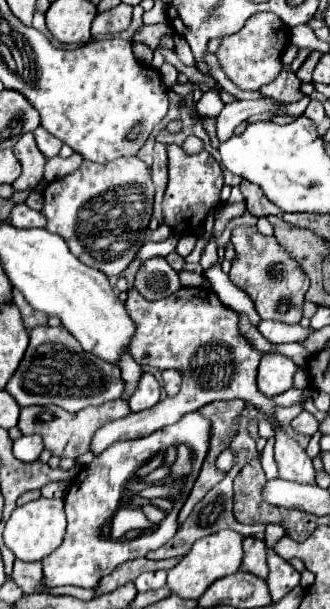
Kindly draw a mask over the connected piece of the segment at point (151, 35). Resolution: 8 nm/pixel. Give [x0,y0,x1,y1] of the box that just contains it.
[132,22,172,50]

